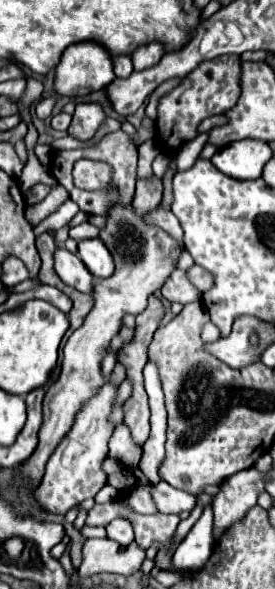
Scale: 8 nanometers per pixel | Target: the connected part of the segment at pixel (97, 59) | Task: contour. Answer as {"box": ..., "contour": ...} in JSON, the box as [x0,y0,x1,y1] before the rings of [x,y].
{"box":[55,42,113,96],"contour":[[[95,42],[71,44],[55,68],[55,92],[61,96],[85,96],[113,82],[113,62]]]}

